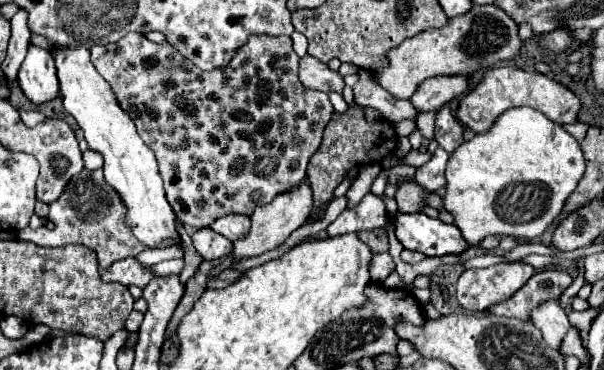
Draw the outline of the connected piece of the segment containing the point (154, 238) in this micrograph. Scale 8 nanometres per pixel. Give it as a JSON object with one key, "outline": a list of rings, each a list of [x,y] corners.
{"outline":[[[54,43],[52,55],[56,61],[56,73],[60,81],[60,95],[64,101],[64,109],[76,119],[78,127],[82,129],[88,149],[104,157],[102,171],[106,183],[110,183],[126,203],[128,225],[132,227],[136,239],[148,247],[154,247],[168,237],[178,239],[174,225],[176,215],[164,195],[156,157],[152,149],[138,137],[134,121],[130,119],[130,115],[122,111],[110,85],[90,63],[90,51],[86,47],[68,47]]]}

